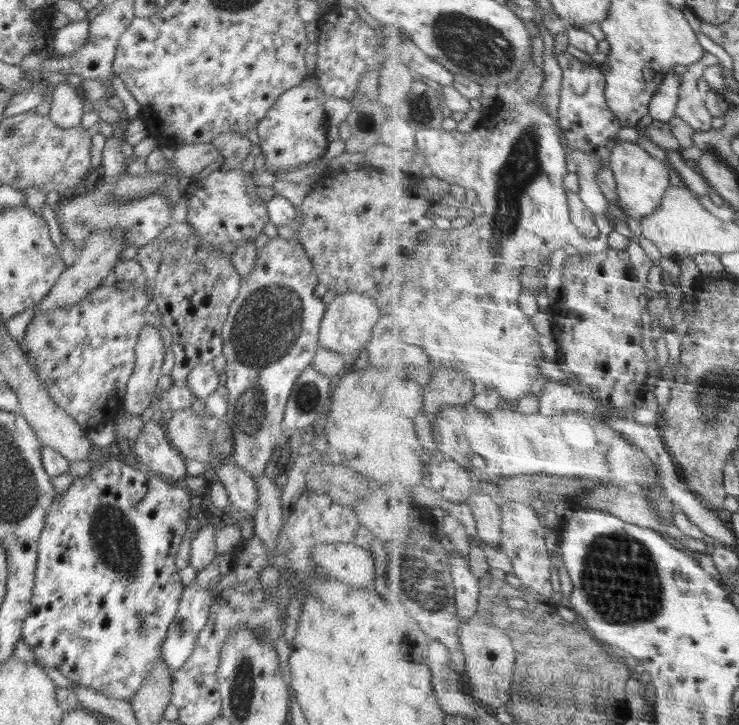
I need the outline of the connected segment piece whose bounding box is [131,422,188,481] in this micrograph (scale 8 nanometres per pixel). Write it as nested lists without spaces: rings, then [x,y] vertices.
[[[160,423],[144,426],[131,450],[136,461],[150,467],[159,477],[179,481],[188,476],[184,457],[170,444]]]

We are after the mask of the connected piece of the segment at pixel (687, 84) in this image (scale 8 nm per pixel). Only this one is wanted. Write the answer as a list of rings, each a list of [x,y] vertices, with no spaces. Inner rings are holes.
[[[707,52],[704,64],[690,66],[690,72],[684,74],[684,84],[680,89],[680,103],[678,103],[677,114],[688,124],[700,131],[711,131],[714,114],[710,113],[706,102],[706,95],[698,90],[698,82],[703,78],[706,68],[712,64],[719,64],[720,58]]]

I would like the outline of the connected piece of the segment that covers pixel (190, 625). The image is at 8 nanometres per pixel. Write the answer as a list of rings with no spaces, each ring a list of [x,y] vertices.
[[[216,555],[206,568],[197,572],[194,582],[185,588],[175,619],[168,626],[167,635],[161,650],[162,660],[169,666],[170,670],[175,671],[187,662],[194,650],[196,639],[200,631],[205,627],[209,617],[211,603],[216,599],[217,587],[228,573],[231,572],[231,555]]]

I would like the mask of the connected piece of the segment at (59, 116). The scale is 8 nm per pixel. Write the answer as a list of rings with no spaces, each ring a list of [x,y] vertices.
[[[63,82],[54,90],[49,117],[59,127],[74,128],[81,125],[83,107],[82,95],[77,88],[71,88],[70,85]]]

